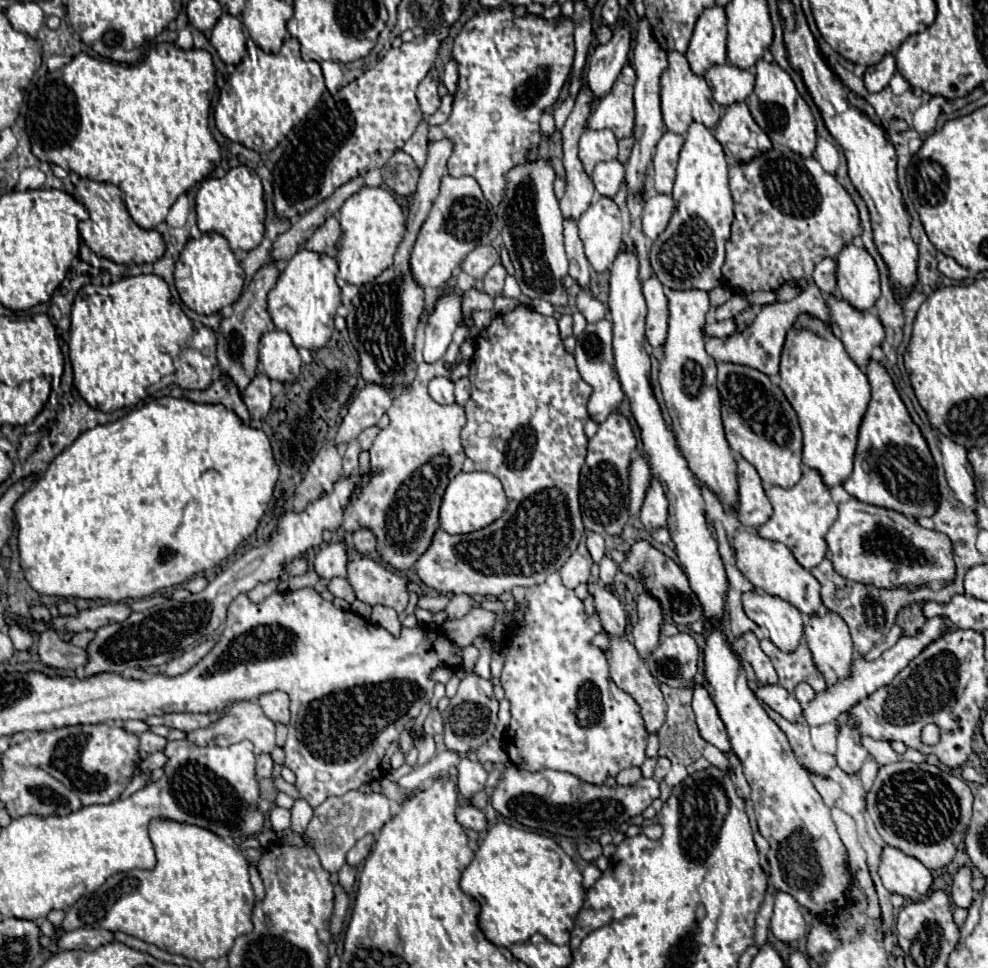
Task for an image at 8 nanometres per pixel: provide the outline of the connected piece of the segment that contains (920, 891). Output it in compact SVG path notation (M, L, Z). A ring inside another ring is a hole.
M888 845L880 853L878 875L890 893L910 897L912 901L926 897L932 887L932 875L918 859Z

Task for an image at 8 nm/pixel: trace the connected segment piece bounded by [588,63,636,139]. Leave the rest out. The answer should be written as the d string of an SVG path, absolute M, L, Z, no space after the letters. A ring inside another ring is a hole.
M626 64L622 73L618 75L612 91L600 99L592 115L588 119L588 127L592 129L610 129L616 139L632 137L634 129L634 103L632 103L632 91L636 83L636 71Z

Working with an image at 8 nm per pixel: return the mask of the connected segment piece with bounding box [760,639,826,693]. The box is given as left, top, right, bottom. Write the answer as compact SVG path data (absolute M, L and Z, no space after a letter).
M762 639L760 645L762 651L772 659L774 669L780 677L780 685L790 693L800 681L806 681L814 691L822 691L822 687L826 687L826 679L814 665L812 653L804 643L792 653L780 651L770 639Z

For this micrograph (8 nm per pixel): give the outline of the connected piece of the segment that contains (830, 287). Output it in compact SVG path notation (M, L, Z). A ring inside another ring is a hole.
M824 259L814 269L814 283L822 293L836 293L836 263L834 259Z

